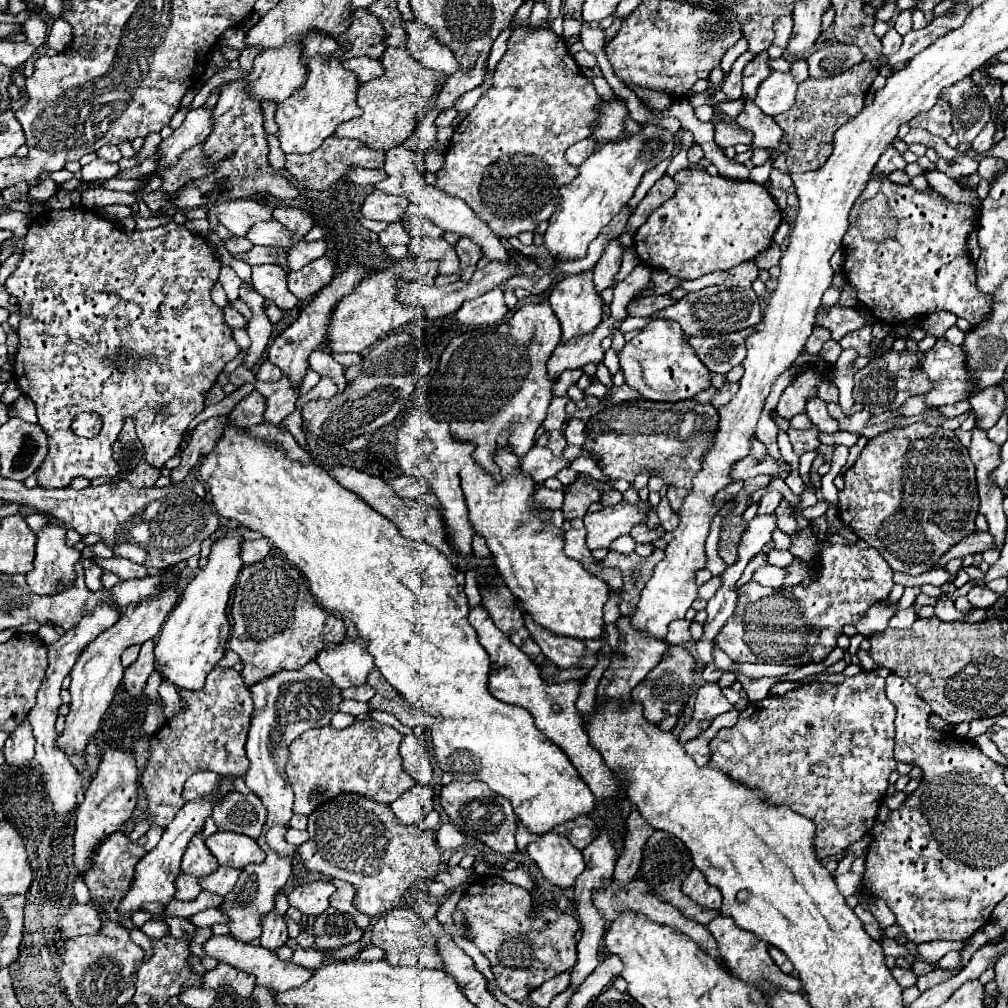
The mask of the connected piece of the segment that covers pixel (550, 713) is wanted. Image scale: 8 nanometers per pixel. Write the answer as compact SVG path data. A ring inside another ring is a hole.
M482 605L470 607L468 613L468 623L476 629L478 633L478 643L486 649L486 653L490 655L490 693L504 701L504 703L512 703L518 707L524 707L526 711L530 711L530 715L536 721L536 727L552 741L556 743L570 759L570 763L576 767L578 775L586 781L586 785L590 787L590 791L596 797L596 803L608 803L610 799L618 797L618 783L612 775L612 771L606 767L602 755L590 747L588 743L588 735L582 727L582 719L578 717L578 711L570 711L574 709L574 703L580 695L582 689L582 681L566 681L566 683L546 683L540 679L538 675L538 667L536 663L532 663L510 639L506 633L502 633L494 621L490 619L488 611ZM558 703L562 707L560 713L556 713L552 709L552 705Z

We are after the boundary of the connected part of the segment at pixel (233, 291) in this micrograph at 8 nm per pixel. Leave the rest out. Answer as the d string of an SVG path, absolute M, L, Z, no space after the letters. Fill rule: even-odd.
M227 265L221 267L218 281L222 284L228 298L228 303L231 305L239 297L238 292L242 281L235 271Z

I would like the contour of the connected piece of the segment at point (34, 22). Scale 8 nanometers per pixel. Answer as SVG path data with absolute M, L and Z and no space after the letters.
M40 11L30 13L30 19L24 23L24 35L26 35L26 41L32 43L34 47L44 45L44 41L46 41L46 23L44 23L44 15Z

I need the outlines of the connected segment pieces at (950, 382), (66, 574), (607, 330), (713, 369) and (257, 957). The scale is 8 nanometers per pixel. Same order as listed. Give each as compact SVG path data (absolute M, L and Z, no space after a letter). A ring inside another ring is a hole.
M940 337L924 355L924 363L920 363L918 369L924 371L934 385L934 389L922 395L922 399L936 407L964 401L970 387L976 385L976 379L970 377L966 369L966 351L948 343L944 337Z
M50 521L36 531L34 569L26 575L26 583L38 595L52 595L58 581L70 585L76 579L74 563L78 559L80 551L66 545L66 527Z
M604 319L590 335L578 335L578 339L570 339L560 343L552 357L548 359L548 373L558 377L566 369L580 369L588 363L602 363L604 351L600 347L604 337L610 337L616 329L616 319Z
M744 329L720 337L690 337L690 345L710 373L726 375L734 365L740 365L744 361L744 341L752 331L754 329Z
M222 935L222 937L210 937L206 943L204 943L204 951L214 957L216 961L224 961L232 967L236 967L238 971L244 971L244 973L252 973L256 975L256 985L264 985L268 987L270 991L288 991L288 989L294 989L294 987L300 987L302 983L306 983L310 977L312 977L312 969L304 969L304 967L298 967L290 961L282 961L278 959L272 951L264 949L264 947L252 947L252 945L246 945L230 935Z

